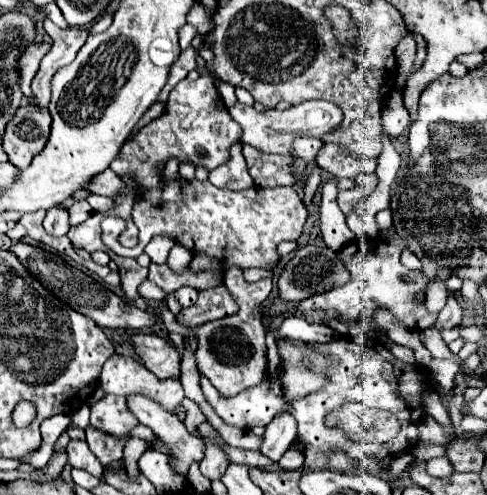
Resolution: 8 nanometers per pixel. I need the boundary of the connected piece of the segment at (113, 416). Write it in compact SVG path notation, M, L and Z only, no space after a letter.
M105 395L91 407L91 427L103 433L125 437L137 425L137 419L125 405L125 397Z

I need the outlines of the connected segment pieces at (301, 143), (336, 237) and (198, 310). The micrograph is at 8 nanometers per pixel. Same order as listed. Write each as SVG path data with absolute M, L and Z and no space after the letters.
M297 137L297 139L293 141L295 157L304 159L306 163L315 161L316 155L322 146L323 142L314 137Z
M331 177L323 185L323 203L319 209L321 215L321 231L323 231L323 241L327 247L341 251L349 241L355 239L353 231L345 223L345 215L337 207L337 179Z
M221 281L215 287L199 289L197 303L183 309L179 323L183 323L185 327L201 325L201 323L207 323L207 321L215 321L215 319L235 315L237 311L239 311L239 307L237 307L235 299L229 295L227 287Z

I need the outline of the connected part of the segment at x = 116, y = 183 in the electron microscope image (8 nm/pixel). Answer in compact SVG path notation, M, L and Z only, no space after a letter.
M107 169L103 175L97 175L97 179L93 179L93 183L89 185L89 191L97 195L113 197L117 193L127 193L127 185L121 177L117 177L111 169Z

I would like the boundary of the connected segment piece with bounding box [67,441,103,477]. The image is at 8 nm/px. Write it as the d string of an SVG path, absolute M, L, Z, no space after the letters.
M69 441L69 463L77 469L85 469L95 477L101 477L103 473L103 465L97 461L97 457L89 451L85 441Z

